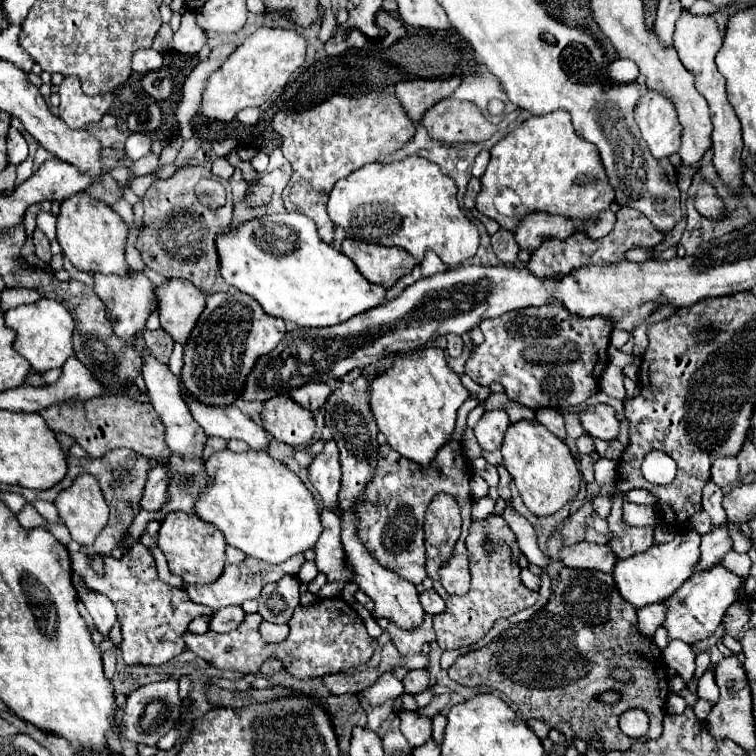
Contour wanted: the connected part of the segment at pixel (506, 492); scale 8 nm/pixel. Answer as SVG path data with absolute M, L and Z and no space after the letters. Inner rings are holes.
M497 466L499 474L501 474L501 480L499 480L499 486L497 486L497 494L507 502L507 506L511 506L511 490L509 490L509 472L505 470L505 466Z

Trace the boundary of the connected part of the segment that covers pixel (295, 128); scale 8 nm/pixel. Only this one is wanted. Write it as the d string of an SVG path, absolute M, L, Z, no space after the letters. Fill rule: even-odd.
M393 88L353 98L335 94L307 110L277 112L273 128L283 136L281 152L293 166L293 176L285 192L287 204L295 212L309 216L317 224L321 240L327 244L333 242L335 228L327 214L327 198L335 182L369 162L381 162L387 154L403 148L415 134L415 124L395 98Z

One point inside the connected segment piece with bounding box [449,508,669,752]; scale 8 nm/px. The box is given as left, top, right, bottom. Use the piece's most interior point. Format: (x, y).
(551, 666)

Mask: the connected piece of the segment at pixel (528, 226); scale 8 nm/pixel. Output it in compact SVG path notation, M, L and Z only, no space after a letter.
M531 212L519 222L513 234L519 248L533 250L541 246L545 236L567 238L569 234L573 234L573 230L575 230L575 224L571 218L549 214L549 212Z

